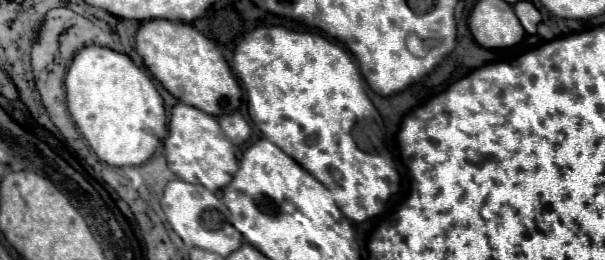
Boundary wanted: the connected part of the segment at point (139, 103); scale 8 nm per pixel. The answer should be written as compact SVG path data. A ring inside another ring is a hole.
M102 46L82 48L66 74L68 110L96 156L110 166L144 164L166 138L164 102L152 80L126 54Z

